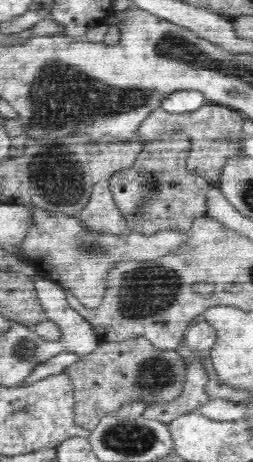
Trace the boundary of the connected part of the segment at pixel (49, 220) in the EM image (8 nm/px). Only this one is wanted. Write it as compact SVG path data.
M29 207L33 212L33 227L28 229L20 256L28 265L35 267L37 278L44 278L59 284L65 291L70 291L87 308L97 308L108 287L109 271L120 263L120 259L153 260L179 251L187 239L187 231L157 231L152 235L130 233L123 238L117 235L100 234L89 231L74 216L50 214L45 210Z

